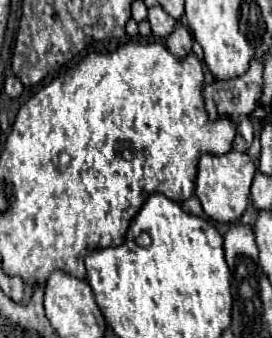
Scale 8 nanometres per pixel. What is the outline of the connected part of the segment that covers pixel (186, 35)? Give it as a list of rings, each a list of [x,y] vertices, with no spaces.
[[[176,22],[174,32],[166,38],[166,46],[170,48],[170,52],[174,52],[174,56],[178,56],[178,58],[186,56],[192,50],[192,34],[190,34],[190,30],[182,22]]]

